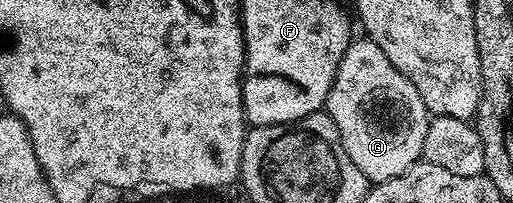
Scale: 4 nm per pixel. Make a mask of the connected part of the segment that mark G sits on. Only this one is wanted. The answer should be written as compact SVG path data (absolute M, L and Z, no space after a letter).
M368 40L349 43L343 60L339 60L323 110L333 117L335 128L339 128L351 164L370 183L391 180L422 161L423 140L427 140L431 121L429 109L423 104L423 96L415 92L415 84L387 60L379 44Z

